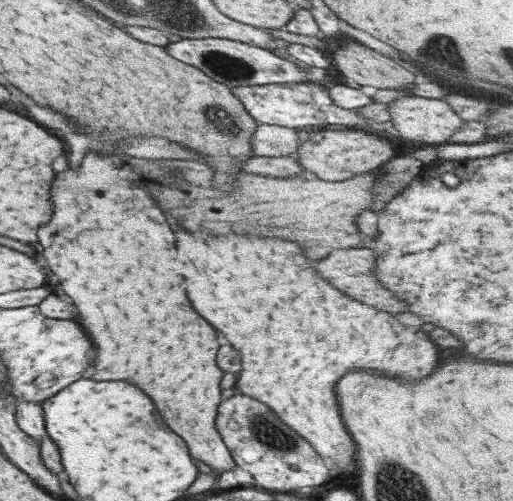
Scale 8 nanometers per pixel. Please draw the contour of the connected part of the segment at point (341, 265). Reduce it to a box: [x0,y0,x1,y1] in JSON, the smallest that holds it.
[316,248,406,314]

